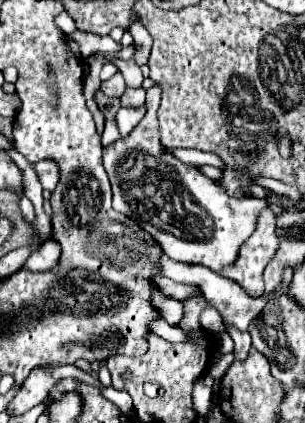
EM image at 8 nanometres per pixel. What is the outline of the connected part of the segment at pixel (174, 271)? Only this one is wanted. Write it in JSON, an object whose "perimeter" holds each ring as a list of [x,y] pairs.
{"perimeter":[[[161,256],[161,258],[159,258],[159,270],[161,270],[163,276],[167,276],[167,278],[171,278],[171,280],[175,280],[175,282],[201,286],[201,288],[203,288],[203,294],[205,294],[207,300],[211,300],[211,304],[221,312],[223,320],[225,320],[229,326],[233,326],[233,328],[237,328],[237,330],[241,330],[241,332],[245,332],[245,330],[249,328],[249,324],[253,322],[253,318],[263,310],[267,302],[276,293],[276,290],[274,290],[267,296],[249,298],[247,292],[245,292],[239,284],[231,282],[229,278],[223,278],[223,276],[215,274],[213,270],[207,270],[205,266],[187,266],[187,264],[179,264],[179,262],[175,262],[175,260],[167,258],[167,256]]]}

